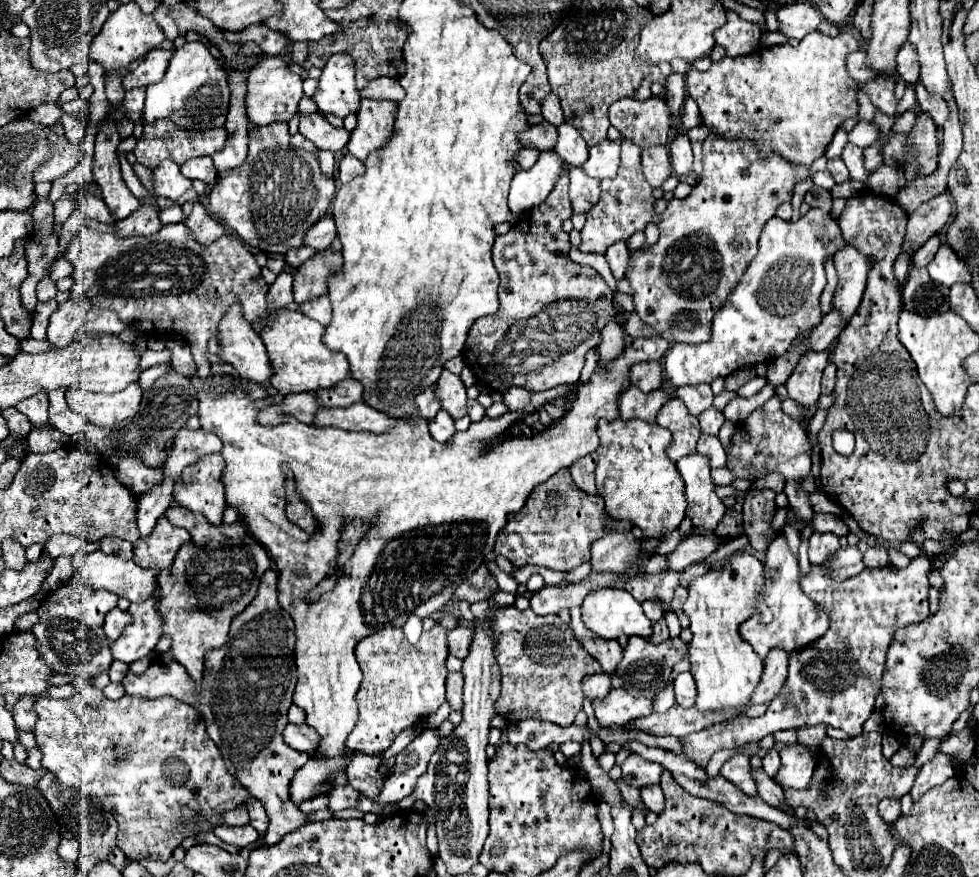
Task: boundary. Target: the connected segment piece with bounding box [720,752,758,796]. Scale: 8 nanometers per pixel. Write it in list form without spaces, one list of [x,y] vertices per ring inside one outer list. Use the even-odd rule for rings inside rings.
[[[736,754],[730,760],[724,762],[720,776],[724,776],[726,780],[730,780],[732,784],[736,784],[744,794],[748,796],[758,796],[756,792],[756,780],[752,778],[752,770],[750,770],[750,758],[748,754]]]

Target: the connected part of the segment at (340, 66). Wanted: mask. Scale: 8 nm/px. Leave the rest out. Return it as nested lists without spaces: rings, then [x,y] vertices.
[[[334,54],[322,70],[318,90],[312,100],[320,114],[334,114],[346,118],[360,108],[360,92],[356,88],[356,68],[348,54]]]

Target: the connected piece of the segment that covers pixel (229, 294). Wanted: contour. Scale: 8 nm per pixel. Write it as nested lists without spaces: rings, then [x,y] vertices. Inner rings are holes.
[[[184,222],[162,226],[152,236],[132,236],[132,238],[116,238],[112,234],[94,230],[84,226],[78,236],[74,236],[64,252],[64,258],[72,262],[72,298],[80,298],[82,294],[90,298],[92,310],[96,312],[116,312],[120,320],[144,332],[148,338],[182,338],[192,348],[194,362],[198,366],[198,374],[210,374],[208,362],[208,340],[218,336],[218,324],[230,306],[238,304],[242,308],[242,316],[252,324],[268,316],[266,294],[268,286],[260,276],[260,266],[256,264],[256,256],[236,238],[226,234],[208,246],[200,246],[200,242],[192,242],[192,234]]]

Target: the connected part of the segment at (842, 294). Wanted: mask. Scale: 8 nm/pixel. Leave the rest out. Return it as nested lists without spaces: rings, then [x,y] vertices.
[[[846,244],[834,254],[834,266],[838,272],[834,308],[838,308],[844,318],[850,318],[860,306],[868,280],[868,270],[874,266],[874,260],[868,254],[860,254],[856,246]]]

